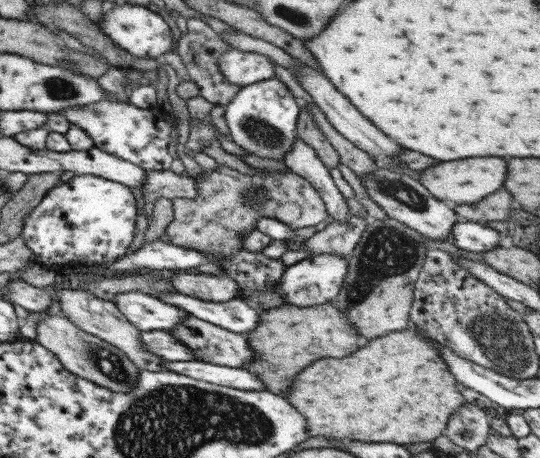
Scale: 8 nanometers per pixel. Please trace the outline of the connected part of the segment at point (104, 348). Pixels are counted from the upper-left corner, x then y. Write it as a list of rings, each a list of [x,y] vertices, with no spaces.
[[[45,316],[37,324],[37,337],[35,340],[49,351],[67,368],[67,371],[88,379],[109,391],[115,393],[129,393],[138,382],[140,369],[118,347],[91,335],[73,325],[66,316]]]

